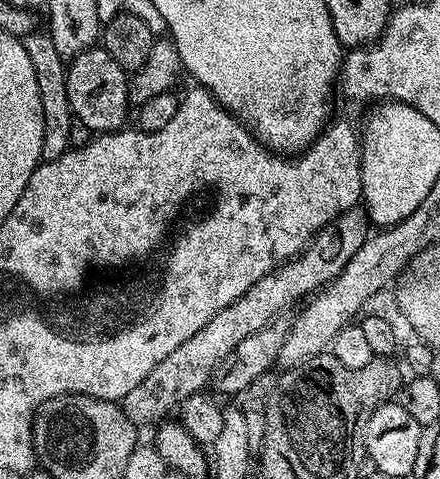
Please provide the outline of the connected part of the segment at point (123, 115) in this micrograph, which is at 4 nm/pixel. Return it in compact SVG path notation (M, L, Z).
M101 46L85 50L81 54L70 57L67 64L67 89L69 90L69 106L72 117L79 120L91 131L91 134L118 132L127 120L127 107L132 107L129 73Z

